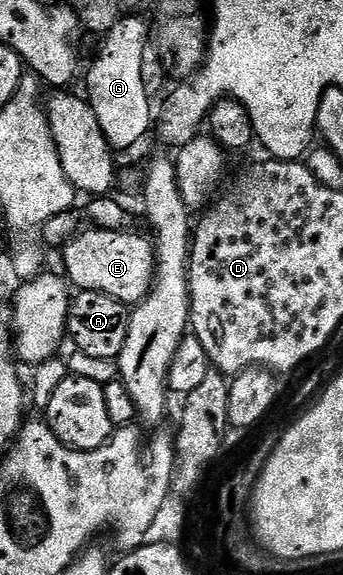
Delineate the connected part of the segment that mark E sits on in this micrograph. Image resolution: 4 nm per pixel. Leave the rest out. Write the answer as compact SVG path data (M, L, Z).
M83 228L64 246L65 276L69 284L75 290L103 293L124 306L137 307L149 295L150 286L154 283L156 249L151 238L149 241L138 233L130 233L131 231L89 228Z

